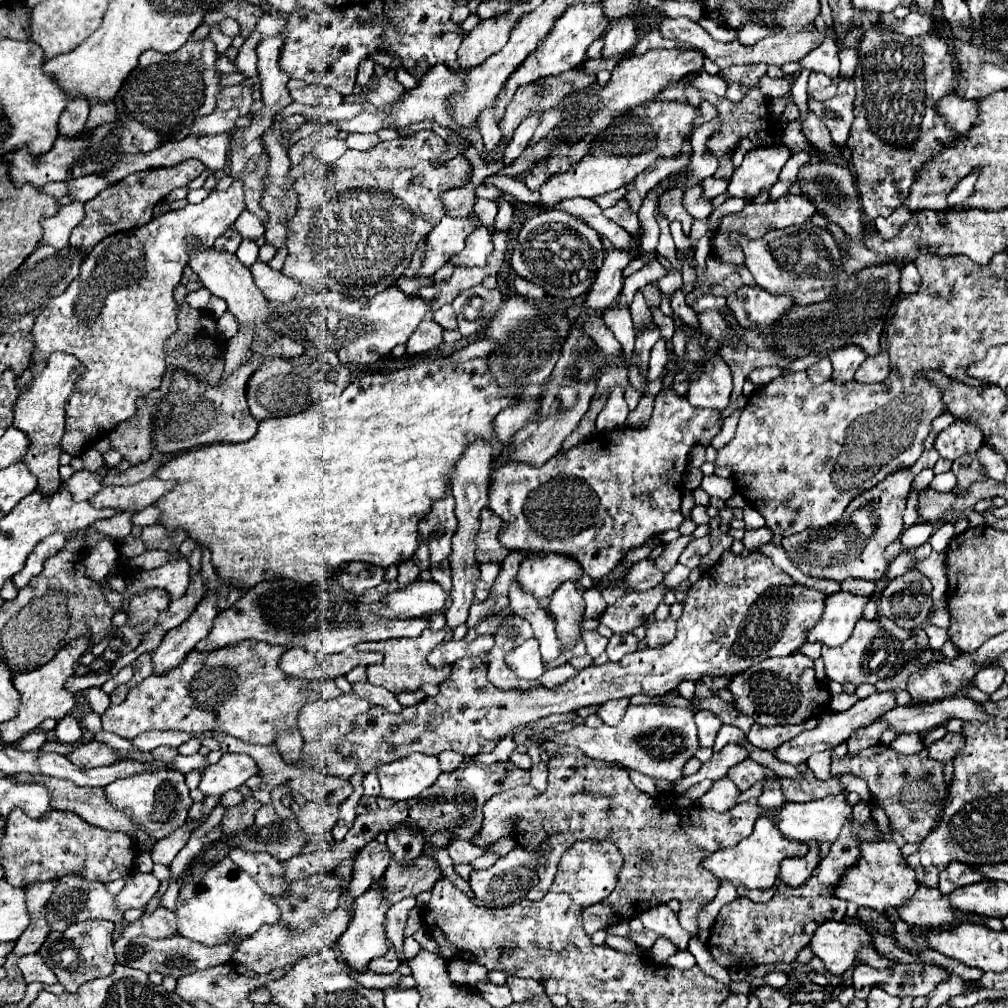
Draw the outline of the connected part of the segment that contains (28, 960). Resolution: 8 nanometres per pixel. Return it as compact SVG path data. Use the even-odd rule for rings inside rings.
M28 954L28 956L22 956L20 962L18 962L22 974L24 974L24 980L30 984L30 982L42 982L42 984L56 984L58 978L56 974L46 966L46 962L42 960L42 956L38 954Z

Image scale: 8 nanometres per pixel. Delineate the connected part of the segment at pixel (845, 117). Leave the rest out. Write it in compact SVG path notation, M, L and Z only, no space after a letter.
M852 78L840 80L838 94L832 100L808 100L808 108L818 114L830 130L834 142L844 144L852 126L852 102L854 102L854 84Z

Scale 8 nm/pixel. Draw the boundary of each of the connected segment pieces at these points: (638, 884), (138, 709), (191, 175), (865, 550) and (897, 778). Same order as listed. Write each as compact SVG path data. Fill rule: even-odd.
M562 746L560 752L552 754L552 758L550 758L548 788L544 794L536 794L536 790L532 786L520 786L520 788L500 792L500 794L492 796L492 800L488 800L488 804L484 804L484 832L480 832L480 840L476 840L476 842L478 842L478 846L488 846L498 838L508 836L510 828L512 828L512 836L518 840L519 845L528 848L530 852L536 852L540 848L540 844L546 844L550 848L548 862L538 868L538 884L528 890L528 898L540 900L548 892L550 884L554 882L554 874L556 874L560 856L574 842L578 842L578 840L612 840L624 856L624 868L620 872L620 880L618 880L614 892L608 898L604 898L602 902L592 904L582 912L584 932L588 936L592 936L596 930L604 930L630 916L632 918L638 916L640 914L638 910L648 910L648 908L666 904L668 900L676 898L681 904L681 909L677 914L680 925L689 933L698 933L696 914L716 896L716 890L718 890L716 880L712 880L712 876L708 876L708 872L704 872L704 868L700 868L702 860L706 856L710 856L712 852L716 852L720 848L728 848L728 846L736 846L742 838L750 836L758 816L760 816L760 808L756 806L754 798L744 804L738 804L736 808L732 808L724 814L700 808L696 804L690 808L680 808L680 806L676 806L674 798L666 798L666 802L662 798L650 798L648 794L644 794L642 790L638 790L632 784L628 772L624 768L614 766L612 762L592 760L592 758L584 756L584 752L580 752L578 748ZM510 816L516 816L512 826L508 824ZM620 896L628 896L626 904L622 902Z
M244 640L234 646L220 648L216 652L192 650L186 654L184 664L172 668L164 676L148 676L128 692L128 698L122 704L110 706L102 714L102 728L122 738L134 738L146 730L182 730L190 734L218 730L242 742L272 744L276 738L276 732L296 728L298 712L306 702L318 700L320 682L308 682L294 676L286 676L280 670L278 666L280 656L286 650L288 646L272 646L272 644L254 642L254 640Z
M184 160L184 162L170 166L170 168L152 168L152 170L130 174L124 180L108 186L96 198L92 198L90 202L84 204L86 218L82 220L82 224L78 224L72 230L70 246L78 248L78 250L88 250L114 232L138 228L138 226L150 222L152 220L152 208L160 200L164 200L174 188L186 186L190 180L198 178L204 170L206 168L204 168L204 164L200 164L200 160Z
M934 447L924 450L912 468L906 468L904 472L894 472L892 476L886 476L886 480L876 484L876 488L870 488L868 492L856 496L856 500L848 504L846 512L838 522L824 528L806 528L800 534L782 538L782 546L788 558L804 574L814 578L826 578L836 582L842 582L846 578L880 580L888 568L888 562L884 560L884 548L896 538L900 538L904 530L902 514L906 508L910 482L923 469L932 468L939 458L940 455Z
M876 744L872 748L862 750L860 754L854 756L842 756L842 758L834 758L832 762L832 770L830 770L830 780L820 782L814 778L814 772L808 768L806 772L802 772L796 778L780 778L782 784L782 792L786 800L810 800L810 798L822 798L828 794L836 794L836 790L844 790L844 786L840 784L840 776L842 774L852 774L858 776L862 780L866 780L870 792L872 792L872 802L880 804L890 820L890 828L894 832L900 832L904 836L906 842L922 842L932 826L934 820L938 816L938 808L942 804L942 798L946 796L946 786L944 786L944 764L932 760L930 756L926 756L928 752L922 750L920 754L912 754L912 756L902 756L896 750L892 750L890 746L884 744Z

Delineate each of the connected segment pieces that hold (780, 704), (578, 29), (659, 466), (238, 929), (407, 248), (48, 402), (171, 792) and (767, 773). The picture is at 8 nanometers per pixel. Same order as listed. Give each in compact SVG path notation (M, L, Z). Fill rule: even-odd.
M802 654L772 658L754 664L740 676L734 676L728 690L734 694L734 706L752 716L758 724L798 724L822 714L828 706L829 689L814 678L814 662Z
M600 2L592 4L592 6L574 6L574 8L568 8L564 12L564 16L560 20L556 20L552 32L546 36L546 40L518 66L518 70L506 80L502 92L500 92L500 100L496 104L496 122L500 122L504 118L504 110L506 106L510 104L510 100L514 98L514 92L524 86L524 84L530 84L538 78L544 78L544 76L552 76L552 74L562 74L566 70L572 70L574 66L582 64L584 58L586 58L586 50L588 46L600 38L604 32L606 32L606 26L608 26L608 18L604 18L602 14L602 8L600 8Z
M662 388L656 396L656 404L658 408L654 408L652 418L642 428L616 428L612 430L612 438L586 440L568 452L560 450L540 468L524 462L508 462L494 468L488 506L504 520L500 540L504 540L510 550L522 548L530 552L564 552L576 556L584 572L592 580L600 580L620 564L628 550L642 546L652 536L678 528L684 520L680 500L688 452L694 444L710 444L722 430L722 414L710 408L694 408L672 388Z
M224 858L208 872L182 884L176 902L176 918L180 936L212 946L224 942L230 932L236 932L242 940L254 934L262 924L276 924L280 910L248 872L232 864L230 858Z
M422 130L406 137L398 136L392 142L380 142L374 150L368 152L348 150L348 156L340 160L336 174L324 178L312 174L318 164L312 160L312 156L306 156L306 176L298 178L294 184L300 204L296 216L290 220L286 242L288 258L282 272L306 290L330 288L348 296L376 296L378 292L392 286L408 268L418 242L422 242L424 236L444 216L444 206L438 196L454 188L456 182L464 186L466 176L470 174L470 166L464 156L454 158L448 162L448 166L436 168L432 158L440 152L442 146L442 139L432 130Z
M54 352L48 358L48 364L42 370L42 374L32 378L28 390L20 394L20 398L14 404L14 426L26 432L30 440L28 452L24 454L22 462L36 476L38 492L44 492L44 496L52 496L52 492L58 492L62 484L60 474L58 474L58 466L60 466L58 458L62 454L60 440L64 434L64 406L82 372L84 372L84 366L74 356Z
M158 768L158 770L146 770L128 778L120 778L104 788L108 802L118 808L118 810L128 810L132 824L144 830L150 838L160 840L166 838L170 832L180 828L186 822L188 810L192 806L190 790L184 782L184 774L168 768ZM158 814L162 816L158 820Z
M748 758L748 760L740 762L740 764L736 764L734 768L730 768L728 770L728 778L734 780L734 784L744 792L744 790L748 790L750 786L754 786L760 780L774 778L774 772L770 768L764 768L758 762Z

